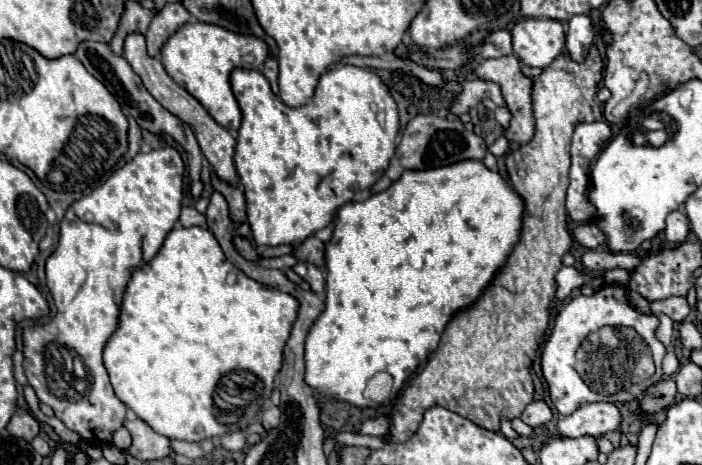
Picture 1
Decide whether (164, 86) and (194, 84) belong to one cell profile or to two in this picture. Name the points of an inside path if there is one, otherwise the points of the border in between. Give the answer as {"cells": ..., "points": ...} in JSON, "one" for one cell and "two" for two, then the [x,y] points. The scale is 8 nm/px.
{"cells":"two","points":[[160,58],[166,73],[180,87],[184,87],[192,97],[195,97],[222,127],[229,130]]}

